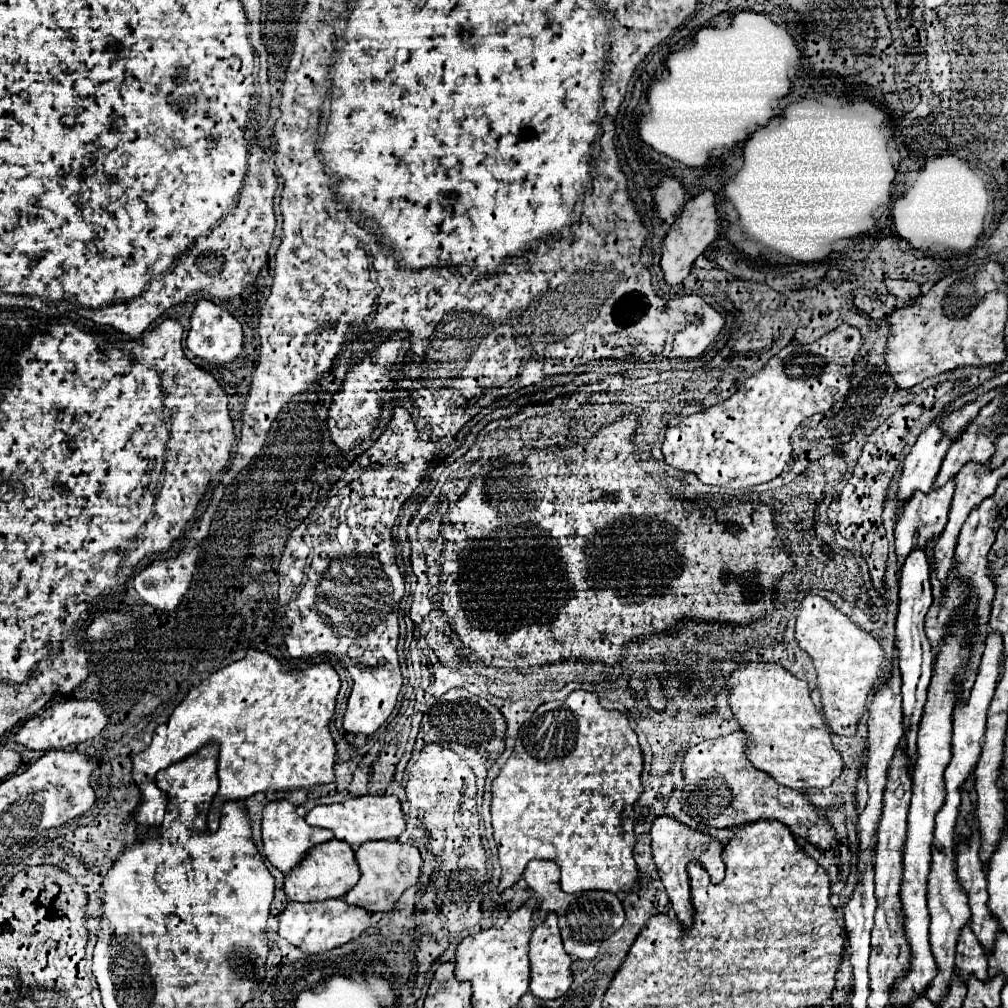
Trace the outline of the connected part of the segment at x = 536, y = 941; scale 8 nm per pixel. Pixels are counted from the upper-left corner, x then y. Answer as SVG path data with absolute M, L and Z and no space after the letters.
M549 913L545 923L533 931L533 937L529 943L529 959L531 959L531 985L529 985L531 993L539 999L557 999L565 995L565 991L573 983L573 971L571 971L573 957L567 955L563 949L555 913Z

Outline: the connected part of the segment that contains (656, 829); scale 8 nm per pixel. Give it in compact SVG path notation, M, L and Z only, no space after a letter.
M659 817L653 821L651 825L651 849L653 849L653 859L659 871L659 877L667 889L669 895L669 903L681 923L683 929L689 929L693 923L693 905L691 905L691 889L689 889L689 875L687 875L687 863L689 861L699 861L701 865L705 865L705 869L709 871L709 877L713 879L713 883L719 883L725 875L725 863L721 859L721 851L723 845L713 839L711 835L687 829L685 825L677 823L673 817Z

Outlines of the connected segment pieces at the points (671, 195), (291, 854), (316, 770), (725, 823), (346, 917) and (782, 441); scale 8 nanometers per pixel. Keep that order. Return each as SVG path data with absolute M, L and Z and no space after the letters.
M663 177L657 185L653 201L661 221L671 225L685 205L685 189L675 177Z
M285 799L271 801L263 809L263 849L265 857L271 861L273 867L277 867L281 873L289 873L295 865L301 863L305 857L305 851L311 847L331 841L333 833L329 829L317 829L305 823L301 815L297 815L297 807Z
M249 649L241 661L227 665L193 687L175 707L169 721L155 729L151 745L135 755L133 779L141 789L141 807L165 807L167 795L155 785L157 771L213 741L219 743L219 791L209 809L211 821L219 817L223 803L241 801L265 789L333 783L337 749L329 721L337 693L339 675L329 663L289 673L273 655Z
M733 731L729 735L703 741L685 753L683 769L687 769L687 781L683 787L681 809L691 819L715 829L727 829L755 819L777 819L789 827L795 837L805 839L819 849L831 849L837 843L835 831L821 817L819 809L813 807L801 791L787 789L767 773L755 769L743 751L745 741L745 733Z
M325 899L307 903L289 901L285 911L279 915L279 935L305 953L325 953L329 949L341 947L357 939L369 925L371 925L369 911L349 907L343 899Z
M847 323L829 331L811 345L791 341L791 345L783 347L773 359L769 359L767 365L759 373L751 375L727 401L713 405L701 413L689 415L677 427L671 427L661 445L665 463L679 471L697 475L705 485L719 485L729 489L745 489L775 479L791 459L789 437L793 429L803 419L815 413L829 411L831 405L849 391L849 377L861 345L861 333Z

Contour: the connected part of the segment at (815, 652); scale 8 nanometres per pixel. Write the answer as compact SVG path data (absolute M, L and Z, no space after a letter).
M807 595L801 601L795 639L815 665L817 687L829 729L835 735L853 735L865 713L867 695L873 689L873 683L883 675L887 663L883 657L883 647L877 639L853 625L839 609L819 595Z

